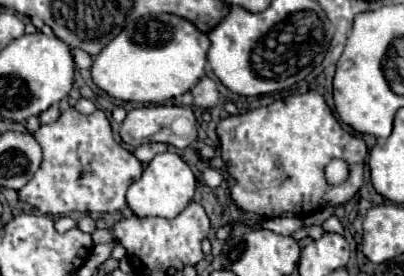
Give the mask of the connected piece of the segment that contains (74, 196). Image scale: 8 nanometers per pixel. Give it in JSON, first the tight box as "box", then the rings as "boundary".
{"box":[19,108,143,216],"boundary":[[[67,108],[57,122],[41,124],[35,132],[35,140],[43,148],[43,164],[31,182],[19,190],[19,200],[47,216],[65,216],[71,212],[121,212],[125,208],[127,188],[143,174],[143,164],[135,154],[115,142],[103,110],[83,116],[75,108]]]}

